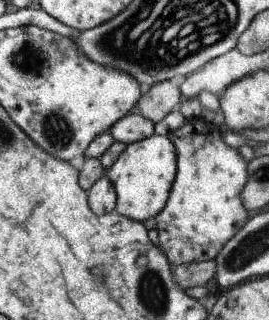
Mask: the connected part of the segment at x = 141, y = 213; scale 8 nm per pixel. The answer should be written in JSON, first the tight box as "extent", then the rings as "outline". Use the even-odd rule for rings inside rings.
{"extent":[105,135,177,223],"outline":[[[151,135],[149,138],[128,144],[116,161],[105,171],[117,195],[115,211],[121,216],[144,223],[156,217],[166,205],[177,172],[177,151],[166,135]]]}

